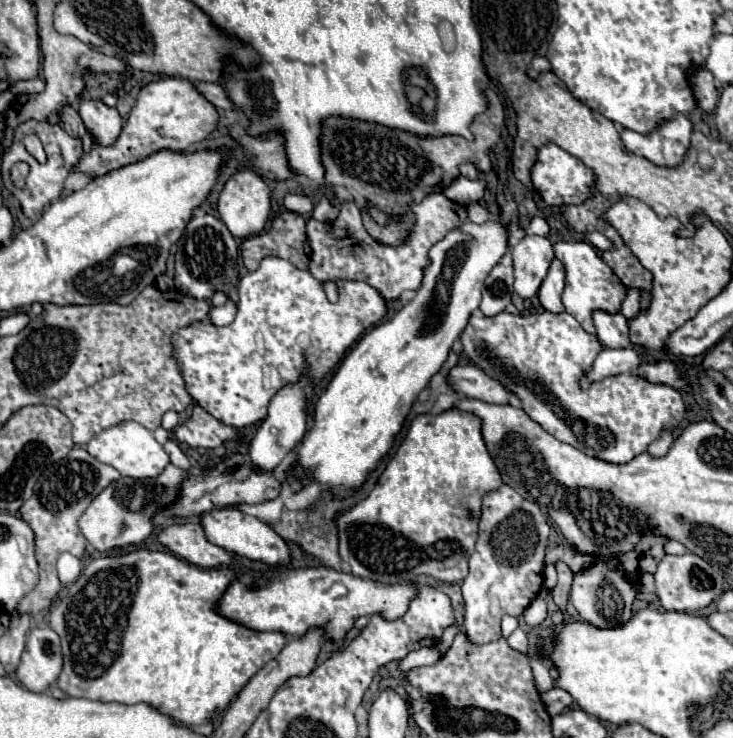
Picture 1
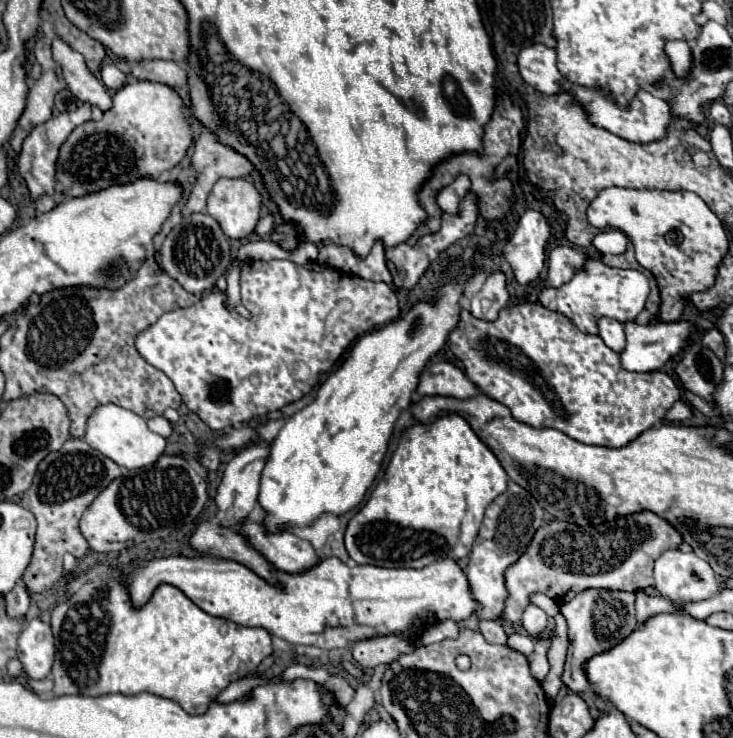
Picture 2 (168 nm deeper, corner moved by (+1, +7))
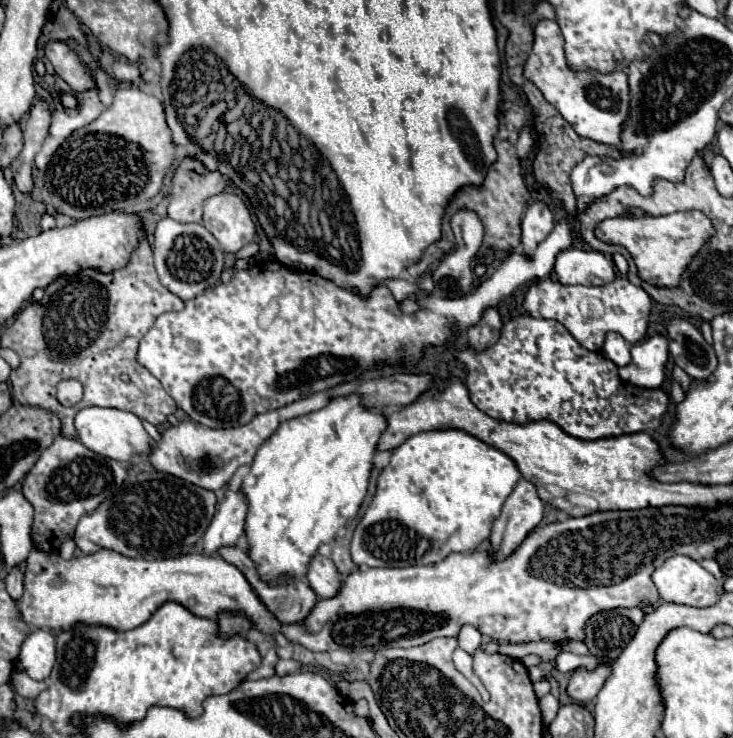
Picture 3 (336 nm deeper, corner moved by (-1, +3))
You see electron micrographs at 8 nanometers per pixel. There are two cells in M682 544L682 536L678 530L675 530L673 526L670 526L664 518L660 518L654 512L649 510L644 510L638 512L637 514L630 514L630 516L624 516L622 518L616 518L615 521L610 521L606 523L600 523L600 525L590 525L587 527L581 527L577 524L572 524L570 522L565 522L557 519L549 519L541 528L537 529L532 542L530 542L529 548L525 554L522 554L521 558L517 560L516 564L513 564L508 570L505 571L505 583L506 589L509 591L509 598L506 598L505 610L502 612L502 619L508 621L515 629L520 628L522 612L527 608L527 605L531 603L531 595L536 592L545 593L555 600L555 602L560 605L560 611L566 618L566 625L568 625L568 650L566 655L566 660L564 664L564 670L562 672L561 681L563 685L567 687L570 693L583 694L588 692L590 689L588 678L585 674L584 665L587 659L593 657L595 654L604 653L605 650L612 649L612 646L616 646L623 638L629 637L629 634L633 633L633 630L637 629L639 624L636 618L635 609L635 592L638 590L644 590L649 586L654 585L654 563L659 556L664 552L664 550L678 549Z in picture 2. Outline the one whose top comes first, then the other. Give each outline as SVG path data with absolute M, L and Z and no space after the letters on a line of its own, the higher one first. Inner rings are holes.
M649 510L587 527L549 519L537 529L525 554L505 571L509 598L506 598L502 619L519 630L522 612L536 592L545 593L558 605L565 605L580 590L606 589L633 593L644 590L654 585L655 560L664 550L678 549L680 544L680 532Z
M586 589L573 596L572 601L560 605L568 625L568 650L561 681L570 693L583 694L590 689L584 665L595 654L612 649L623 638L629 637L639 624L636 618L635 594L631 591Z

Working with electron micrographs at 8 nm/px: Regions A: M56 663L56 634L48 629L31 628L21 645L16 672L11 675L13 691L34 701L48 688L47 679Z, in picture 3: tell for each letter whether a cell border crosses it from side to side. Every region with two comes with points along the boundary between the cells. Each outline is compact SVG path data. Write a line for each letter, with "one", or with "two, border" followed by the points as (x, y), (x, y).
A: two, border (17, 670), (19, 668), (23, 670), (33, 679), (46, 681)

